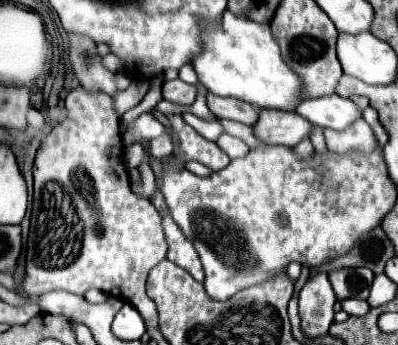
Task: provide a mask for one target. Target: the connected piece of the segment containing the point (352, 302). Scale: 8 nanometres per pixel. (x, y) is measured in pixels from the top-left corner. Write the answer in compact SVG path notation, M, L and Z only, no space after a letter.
M348 299L342 301L342 311L346 311L352 317L362 317L370 311L370 305L366 301L356 301L356 299Z

